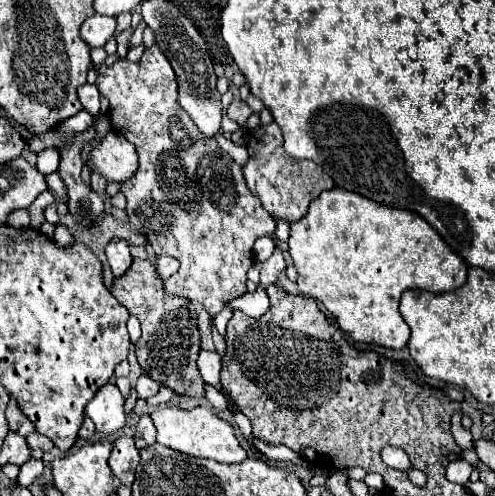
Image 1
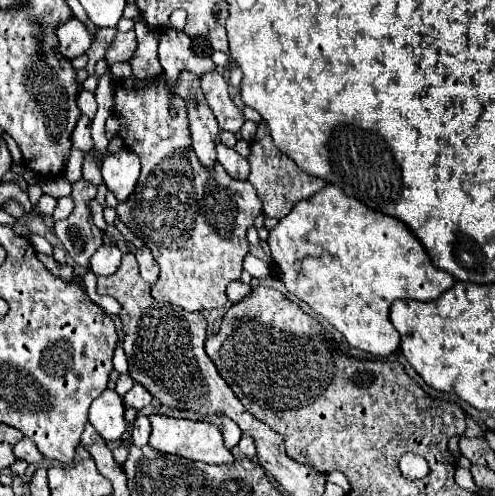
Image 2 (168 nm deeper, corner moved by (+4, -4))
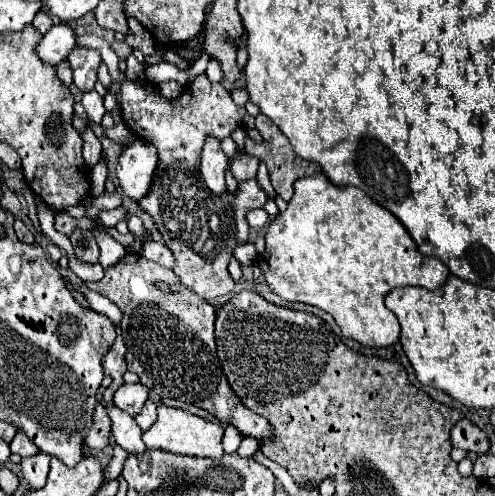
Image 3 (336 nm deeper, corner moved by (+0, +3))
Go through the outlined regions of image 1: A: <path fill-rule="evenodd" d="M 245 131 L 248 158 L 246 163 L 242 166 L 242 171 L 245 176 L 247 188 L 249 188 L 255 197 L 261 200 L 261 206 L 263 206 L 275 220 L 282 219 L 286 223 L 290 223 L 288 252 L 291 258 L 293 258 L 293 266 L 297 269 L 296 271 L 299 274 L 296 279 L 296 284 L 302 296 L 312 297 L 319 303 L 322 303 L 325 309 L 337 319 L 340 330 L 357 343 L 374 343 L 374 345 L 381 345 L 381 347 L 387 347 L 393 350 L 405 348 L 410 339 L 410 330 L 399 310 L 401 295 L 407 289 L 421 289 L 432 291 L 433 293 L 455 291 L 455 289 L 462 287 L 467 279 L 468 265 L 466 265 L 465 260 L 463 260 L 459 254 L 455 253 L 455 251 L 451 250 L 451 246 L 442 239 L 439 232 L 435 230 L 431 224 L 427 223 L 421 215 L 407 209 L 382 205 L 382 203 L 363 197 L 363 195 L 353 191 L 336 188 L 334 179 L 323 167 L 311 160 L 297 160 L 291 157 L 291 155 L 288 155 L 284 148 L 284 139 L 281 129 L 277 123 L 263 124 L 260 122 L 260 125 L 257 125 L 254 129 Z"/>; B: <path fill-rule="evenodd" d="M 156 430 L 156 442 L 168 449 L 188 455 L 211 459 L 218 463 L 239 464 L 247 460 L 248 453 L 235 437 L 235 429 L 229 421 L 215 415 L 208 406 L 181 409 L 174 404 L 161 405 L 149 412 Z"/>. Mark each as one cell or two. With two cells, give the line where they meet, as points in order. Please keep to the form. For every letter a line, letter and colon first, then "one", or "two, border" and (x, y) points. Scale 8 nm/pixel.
A: two, border (335, 188), (323, 190), (310, 203), (307, 212), (290, 224)
B: one

